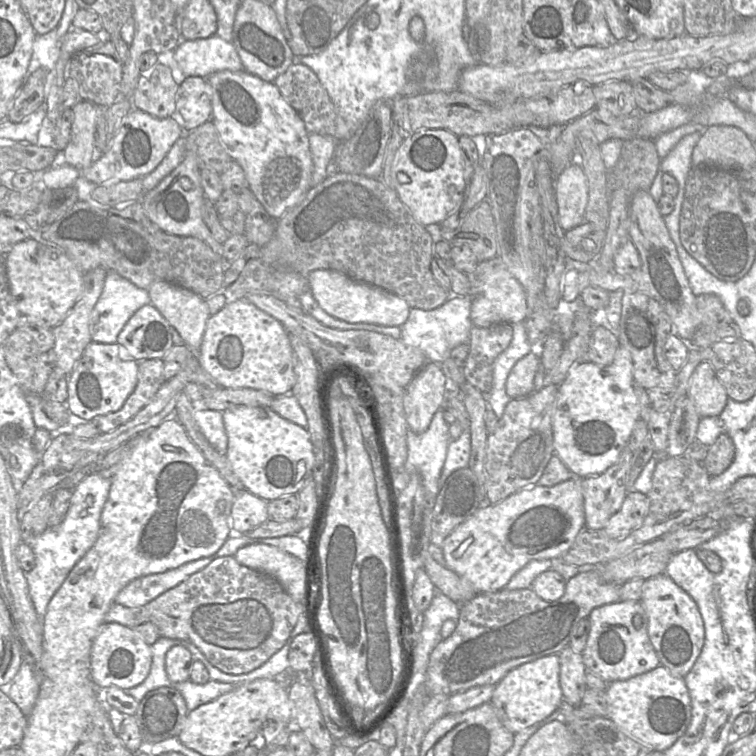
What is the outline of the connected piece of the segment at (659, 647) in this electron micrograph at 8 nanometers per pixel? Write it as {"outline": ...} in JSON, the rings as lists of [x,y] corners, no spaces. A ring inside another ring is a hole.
{"outline":[[[666,573],[644,581],[640,603],[648,618],[648,635],[660,666],[684,678],[692,669],[704,645],[705,629],[694,599]]]}

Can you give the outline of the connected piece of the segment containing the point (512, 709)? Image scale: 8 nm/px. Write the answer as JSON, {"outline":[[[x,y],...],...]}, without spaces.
{"outline":[[[551,654],[514,668],[495,685],[490,703],[508,731],[516,734],[544,720],[559,708],[563,702],[559,673],[559,656]]]}

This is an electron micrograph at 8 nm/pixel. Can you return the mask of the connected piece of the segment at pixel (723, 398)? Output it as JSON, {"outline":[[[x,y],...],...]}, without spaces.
{"outline":[[[709,361],[701,362],[693,371],[687,396],[701,418],[717,416],[724,410],[728,396]]]}

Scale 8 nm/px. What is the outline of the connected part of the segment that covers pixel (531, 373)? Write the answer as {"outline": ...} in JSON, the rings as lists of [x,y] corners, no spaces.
{"outline":[[[533,352],[516,363],[506,382],[506,392],[512,399],[524,398],[536,392],[535,377],[539,366],[540,358]]]}

